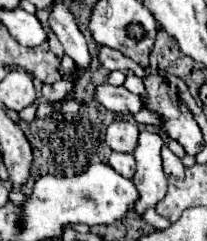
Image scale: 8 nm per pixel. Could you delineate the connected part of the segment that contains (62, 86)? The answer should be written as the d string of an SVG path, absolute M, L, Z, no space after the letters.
M62 78L60 82L56 84L44 84L42 86L42 98L48 100L48 102L54 102L54 100L60 100L64 98L64 94L72 88L72 82L68 82L66 78Z

